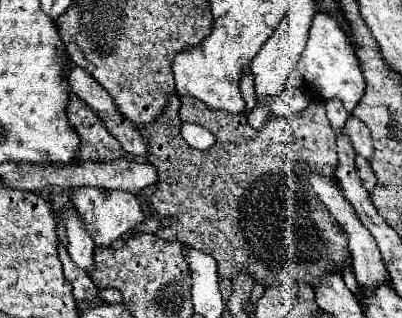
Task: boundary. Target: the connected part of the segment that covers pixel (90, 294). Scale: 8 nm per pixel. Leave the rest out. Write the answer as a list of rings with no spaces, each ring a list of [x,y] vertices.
[[[63,242],[57,244],[57,250],[59,250],[59,260],[61,260],[61,266],[63,266],[63,274],[65,274],[65,278],[67,278],[67,280],[71,282],[71,286],[73,286],[73,296],[75,296],[75,300],[77,300],[77,302],[95,300],[99,288],[93,286],[93,282],[91,282],[91,278],[87,276],[87,272],[85,272],[85,270],[79,270],[79,268],[75,266],[75,262],[71,260],[71,256],[69,256],[69,252],[67,252],[67,248],[65,248]]]

